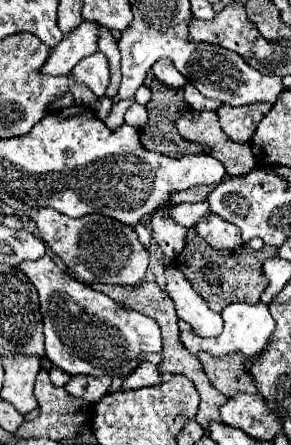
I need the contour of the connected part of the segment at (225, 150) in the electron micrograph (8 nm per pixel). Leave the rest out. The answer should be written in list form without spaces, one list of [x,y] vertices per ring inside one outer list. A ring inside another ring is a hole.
[[[189,110],[177,120],[177,130],[183,138],[203,146],[203,152],[217,158],[229,176],[247,174],[257,166],[249,144],[233,142],[219,126],[215,110]]]

